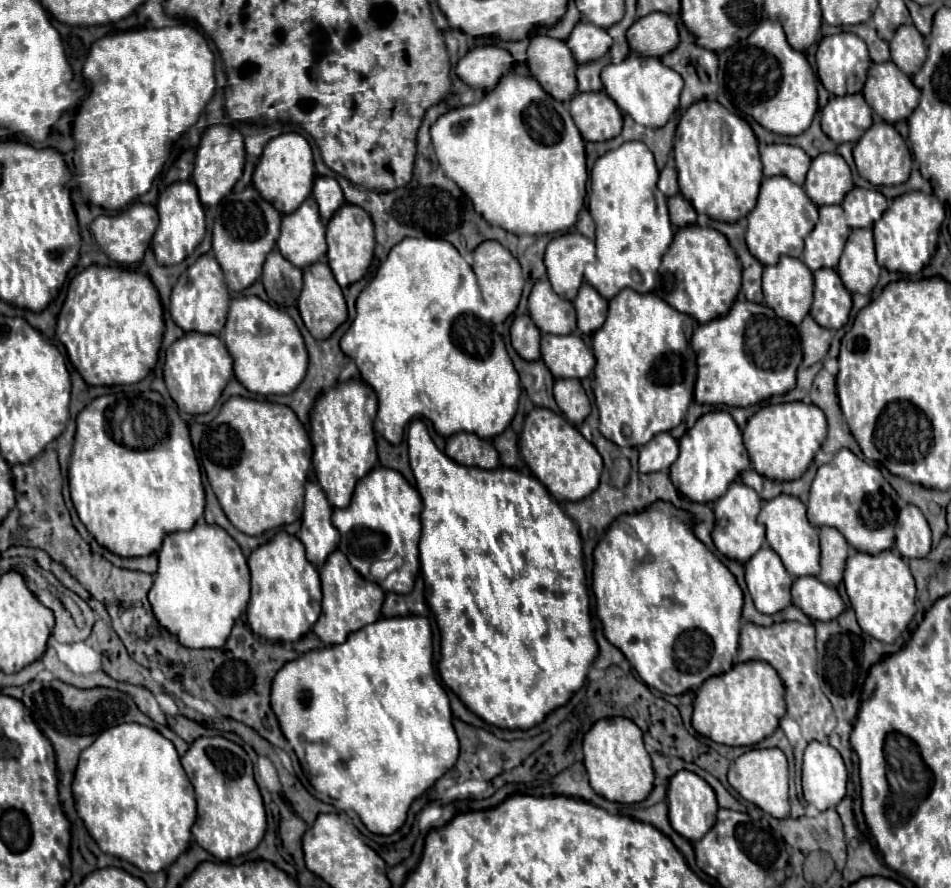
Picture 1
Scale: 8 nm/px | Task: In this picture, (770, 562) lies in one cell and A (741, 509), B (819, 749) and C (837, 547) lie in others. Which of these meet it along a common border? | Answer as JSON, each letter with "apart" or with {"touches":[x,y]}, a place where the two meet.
{"A":{"touches":[754,553]},"B":"apart","C":"apart"}

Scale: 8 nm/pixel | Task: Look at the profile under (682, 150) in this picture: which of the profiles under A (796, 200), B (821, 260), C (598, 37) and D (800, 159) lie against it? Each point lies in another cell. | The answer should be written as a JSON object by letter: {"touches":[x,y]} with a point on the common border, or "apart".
{"A":{"touches":[756,198]},"B":"apart","C":"apart","D":{"touches":[761,160]}}

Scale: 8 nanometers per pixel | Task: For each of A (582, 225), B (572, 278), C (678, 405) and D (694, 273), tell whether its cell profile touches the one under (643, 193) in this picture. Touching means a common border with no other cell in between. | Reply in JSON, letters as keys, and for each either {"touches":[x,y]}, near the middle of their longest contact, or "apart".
{"A":{"touches":[592,221]},"B":{"touches":[589,260]},"C":{"touches":[633,290]},"D":{"touches":[661,259]}}

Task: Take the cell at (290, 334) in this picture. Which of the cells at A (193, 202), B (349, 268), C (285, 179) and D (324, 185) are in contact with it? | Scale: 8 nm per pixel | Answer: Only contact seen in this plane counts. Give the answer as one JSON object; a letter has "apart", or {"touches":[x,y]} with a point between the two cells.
{"A":"apart","B":"apart","C":"apart","D":"apart"}

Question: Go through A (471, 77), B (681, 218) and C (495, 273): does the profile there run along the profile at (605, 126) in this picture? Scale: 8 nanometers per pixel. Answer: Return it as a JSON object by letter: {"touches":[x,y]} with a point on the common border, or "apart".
{"A":"apart","B":"apart","C":"apart"}

